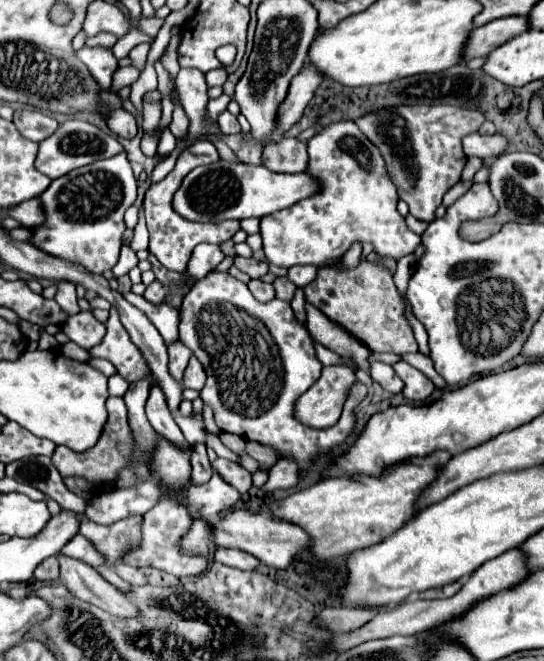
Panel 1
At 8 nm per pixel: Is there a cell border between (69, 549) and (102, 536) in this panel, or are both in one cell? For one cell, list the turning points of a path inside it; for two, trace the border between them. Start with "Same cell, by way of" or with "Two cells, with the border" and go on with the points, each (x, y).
Two cells, with the border (79, 532), (84, 537), (92, 540), (96, 549), (107, 557), (107, 564)

